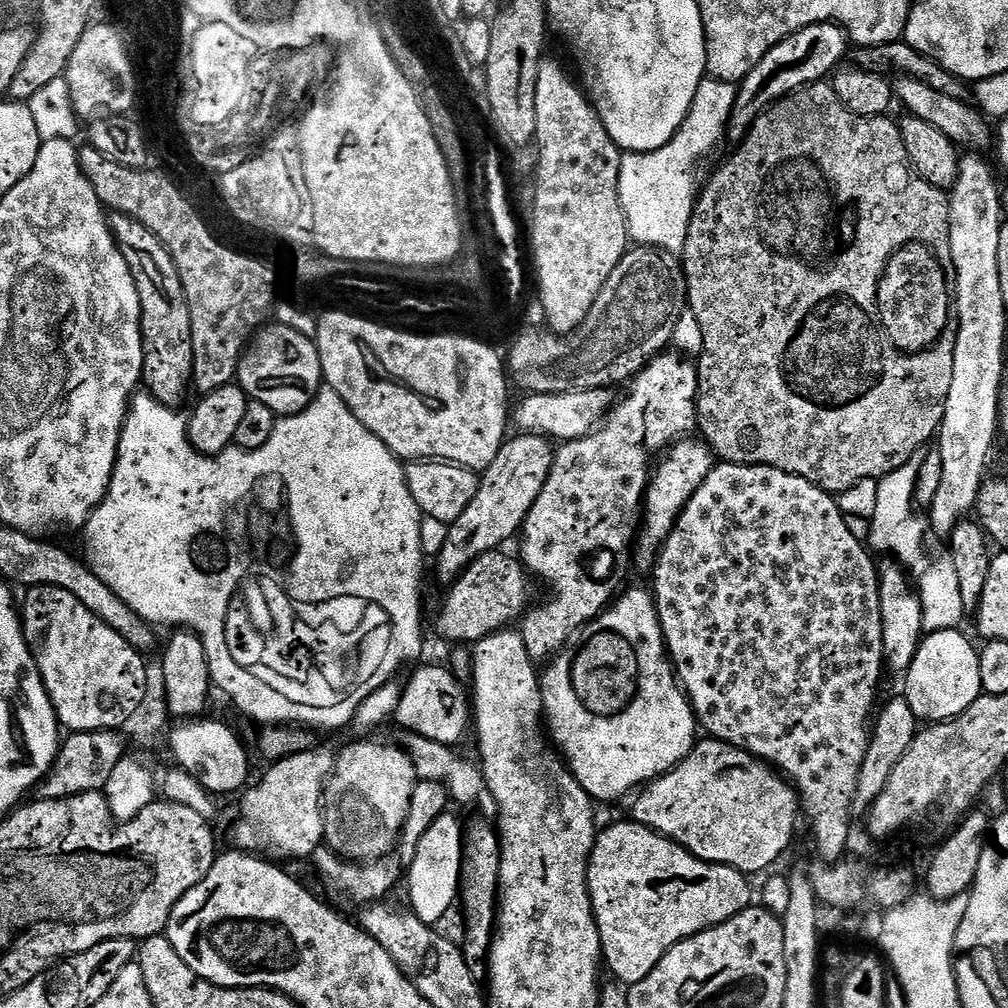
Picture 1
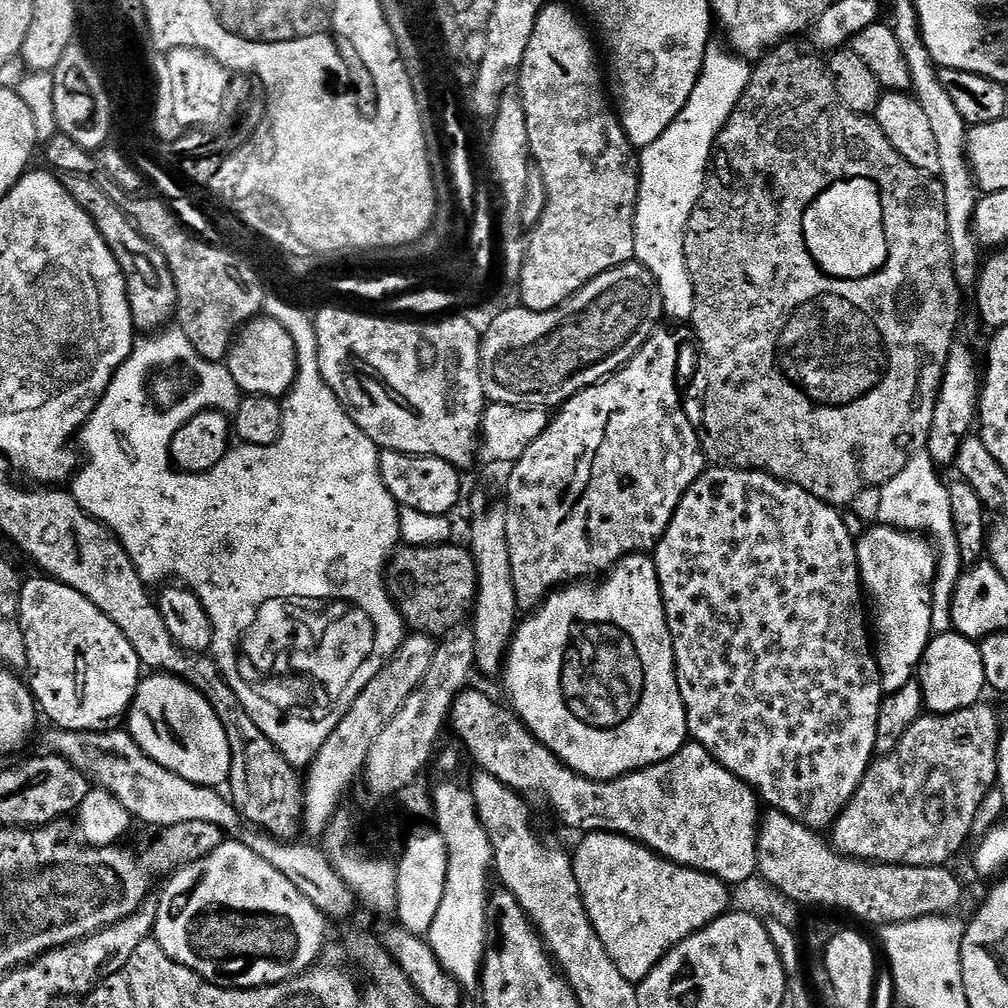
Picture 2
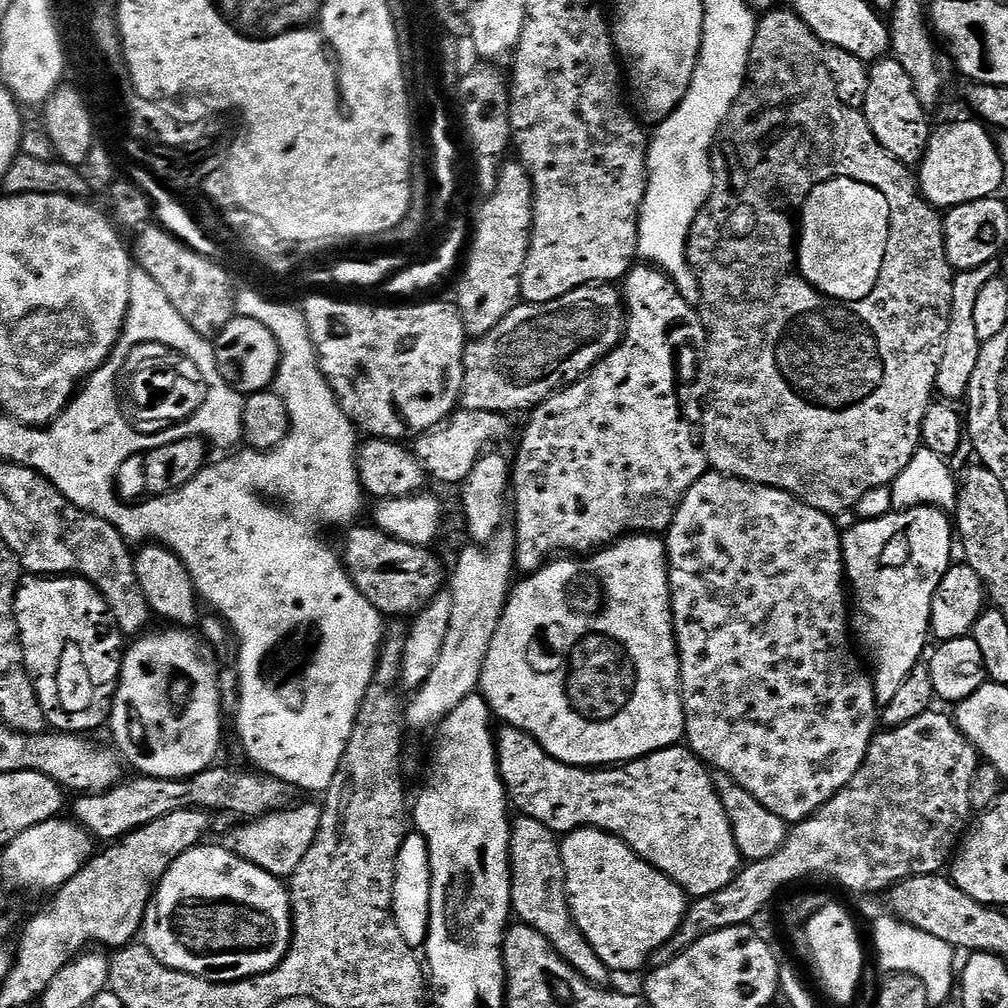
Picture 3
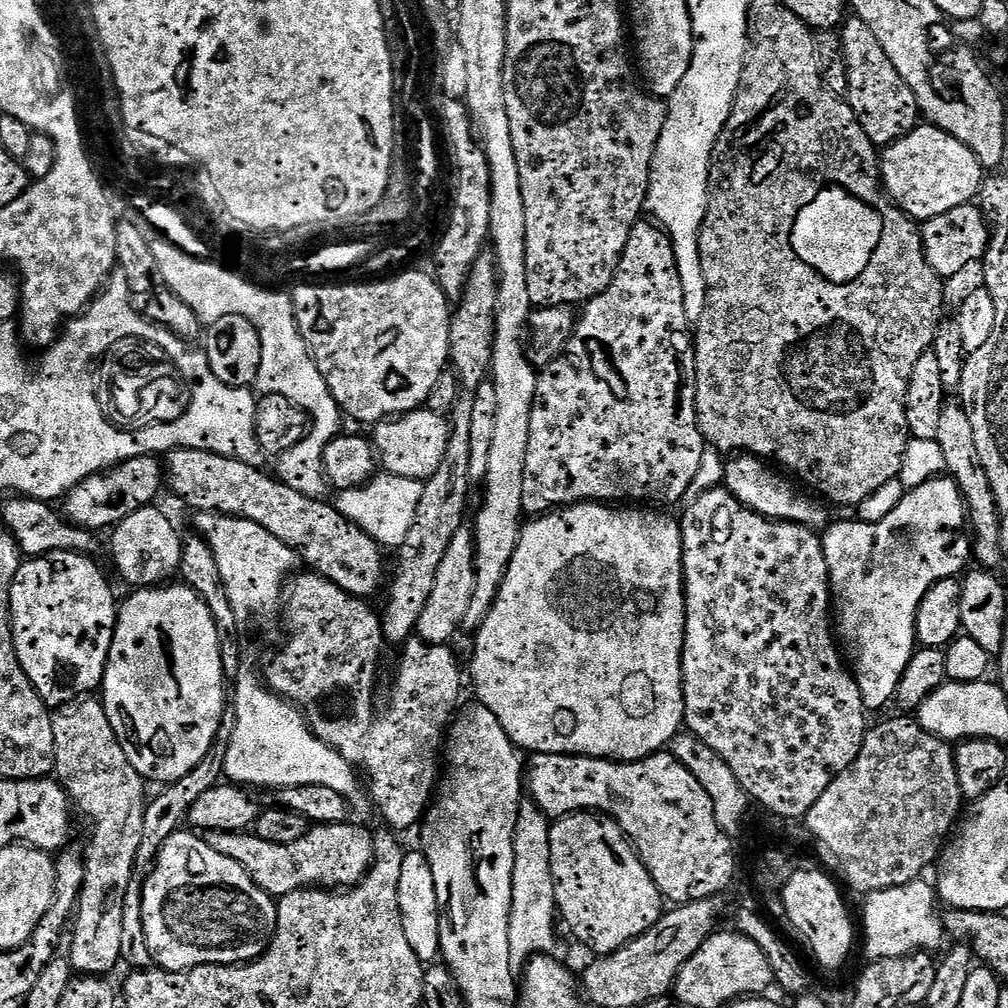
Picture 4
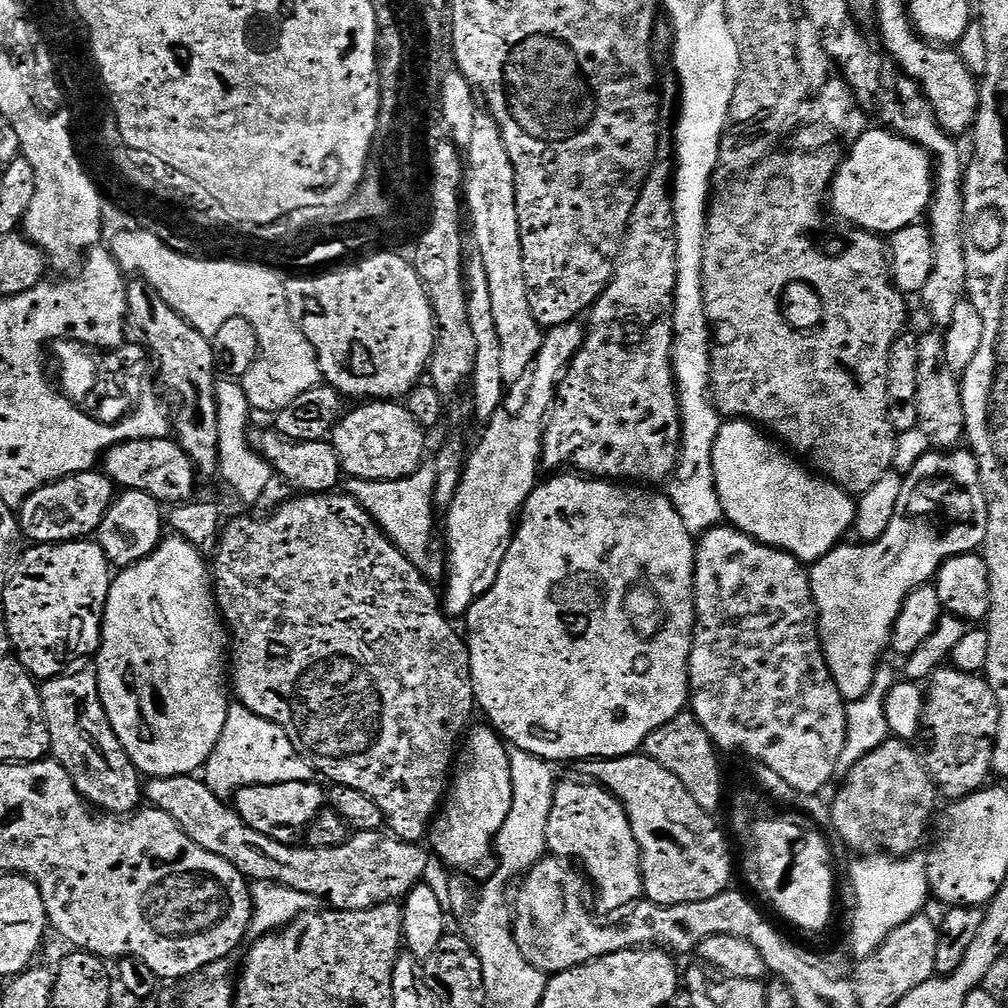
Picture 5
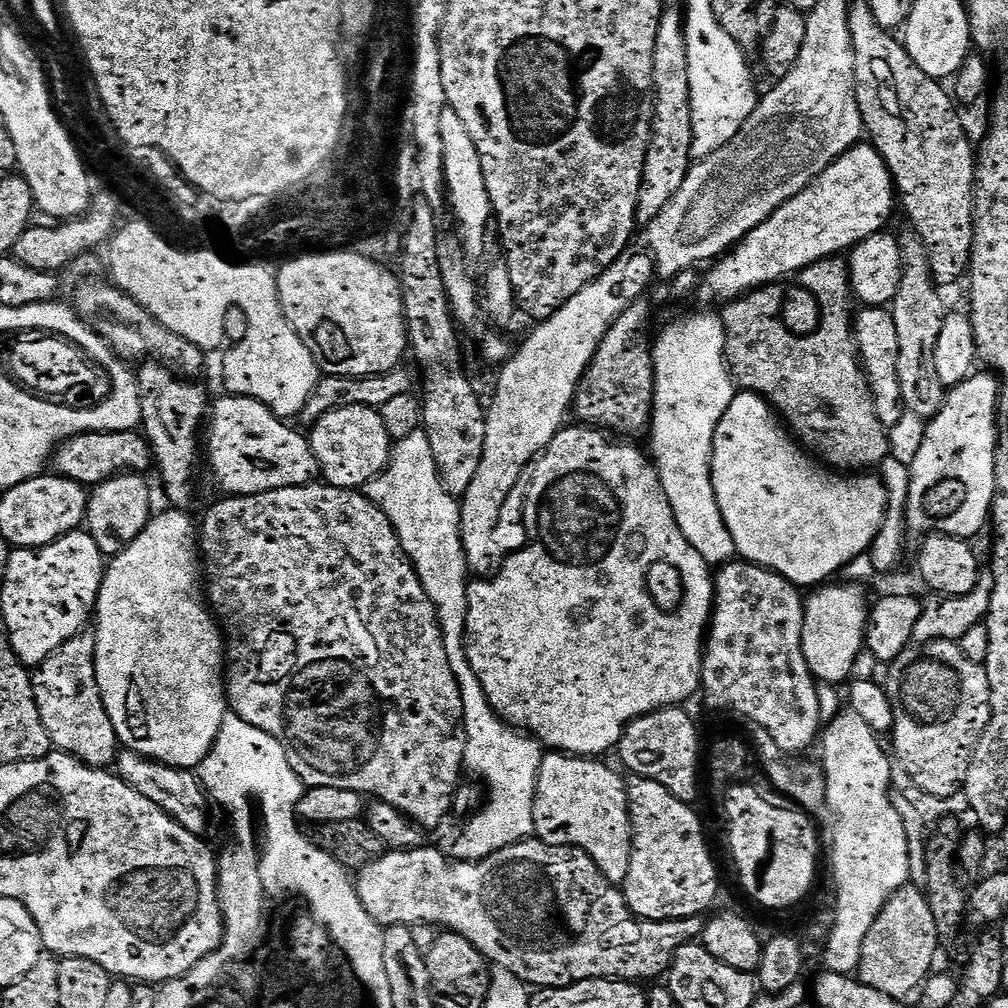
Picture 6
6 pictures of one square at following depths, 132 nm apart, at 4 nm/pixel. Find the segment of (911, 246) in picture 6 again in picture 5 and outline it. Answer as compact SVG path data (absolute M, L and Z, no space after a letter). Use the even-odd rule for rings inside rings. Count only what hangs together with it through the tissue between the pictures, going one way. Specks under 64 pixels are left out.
M939 331L928 332L919 337L918 350L918 386L916 387L916 405L918 418L916 423L928 435L928 443L936 450L952 450L965 439L964 411L960 397L960 380L957 373L950 370L946 362L944 338Z

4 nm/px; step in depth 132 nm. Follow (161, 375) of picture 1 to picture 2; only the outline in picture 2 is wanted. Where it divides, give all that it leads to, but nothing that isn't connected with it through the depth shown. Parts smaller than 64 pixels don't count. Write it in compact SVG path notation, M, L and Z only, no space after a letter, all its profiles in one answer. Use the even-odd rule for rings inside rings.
M64 176L66 190L90 214L94 226L98 226L98 234L110 246L114 258L124 275L128 301L130 302L130 314L132 326L140 334L156 334L165 326L173 323L176 315L176 303L178 302L178 290L174 286L174 274L170 274L170 266L158 246L150 242L136 228L136 224L130 216L120 209L118 202L102 190L100 180L90 176Z

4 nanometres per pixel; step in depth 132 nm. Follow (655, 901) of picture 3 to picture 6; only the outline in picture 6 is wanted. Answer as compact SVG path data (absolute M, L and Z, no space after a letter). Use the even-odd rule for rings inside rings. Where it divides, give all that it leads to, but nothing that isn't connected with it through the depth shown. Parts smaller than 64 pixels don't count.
M555 750L545 755L534 794L534 836L550 846L586 850L610 883L620 886L630 870L632 819L628 813L626 780L604 762L600 758L573 756Z

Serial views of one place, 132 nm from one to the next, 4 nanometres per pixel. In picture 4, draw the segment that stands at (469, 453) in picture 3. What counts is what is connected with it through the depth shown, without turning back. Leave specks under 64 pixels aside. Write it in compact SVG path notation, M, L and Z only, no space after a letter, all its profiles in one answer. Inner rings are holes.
M425 406L415 412L408 412L405 416L382 420L371 432L370 443L387 475L414 478L423 482L431 478L438 466L442 466L452 430L449 421L441 413L432 412Z

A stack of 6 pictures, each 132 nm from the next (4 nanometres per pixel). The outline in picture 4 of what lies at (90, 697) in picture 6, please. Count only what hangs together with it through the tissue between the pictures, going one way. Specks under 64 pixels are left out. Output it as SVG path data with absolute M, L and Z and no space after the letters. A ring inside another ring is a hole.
M84 698L57 711L52 717L54 726L54 754L56 755L55 779L64 789L69 801L88 816L92 823L92 833L88 836L88 849L83 849L84 884L78 893L78 903L74 909L74 919L70 924L72 945L66 951L71 971L81 976L103 977L112 967L121 963L121 927L123 899L128 893L130 882L136 872L138 846L142 846L142 818L144 817L144 787L146 781L130 766L114 730L110 718L106 718L103 703L96 698Z

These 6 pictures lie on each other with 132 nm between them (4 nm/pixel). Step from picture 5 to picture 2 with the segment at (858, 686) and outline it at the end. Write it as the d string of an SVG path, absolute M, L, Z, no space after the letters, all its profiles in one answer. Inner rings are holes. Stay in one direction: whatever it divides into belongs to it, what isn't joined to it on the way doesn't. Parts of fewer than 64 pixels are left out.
M872 526L867 530L869 532L864 537L856 540L856 553L860 582L870 601L880 684L885 693L889 693L913 683L928 643L934 636L930 618L937 553L933 545L920 534L883 526Z

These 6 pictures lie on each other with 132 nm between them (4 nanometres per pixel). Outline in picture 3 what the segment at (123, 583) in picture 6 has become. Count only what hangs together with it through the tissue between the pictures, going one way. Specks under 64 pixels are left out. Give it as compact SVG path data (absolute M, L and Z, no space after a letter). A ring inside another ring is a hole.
M179 626L165 629L165 632L149 631L127 645L124 658L120 661L120 683L116 686L116 695L112 697L110 729L119 755L127 763L129 760L137 768L137 773L163 780L183 780L185 776L198 774L217 763L222 721L220 681L214 668L204 661L200 653L201 641L196 641L191 631Z

